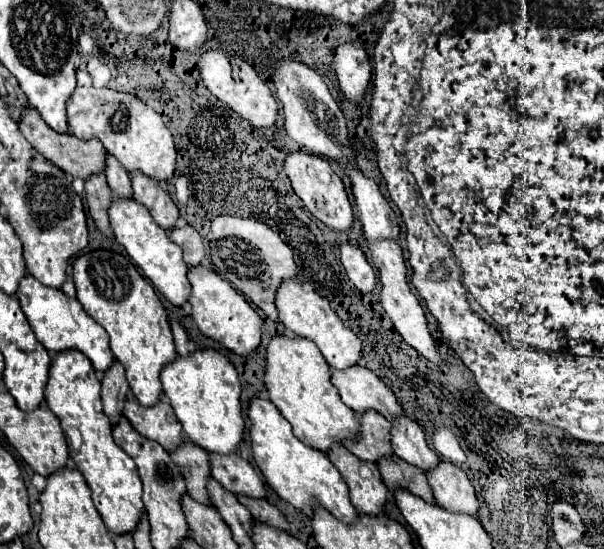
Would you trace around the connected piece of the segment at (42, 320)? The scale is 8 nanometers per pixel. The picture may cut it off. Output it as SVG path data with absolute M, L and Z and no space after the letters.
M26 276L20 282L20 288L18 288L18 300L20 300L20 306L22 306L24 314L26 314L26 320L28 320L30 328L32 328L32 332L36 334L36 338L44 344L44 348L48 352L58 354L58 352L64 352L64 350L78 350L92 362L92 366L98 372L106 372L112 366L114 354L112 354L112 350L108 346L106 330L100 324L96 324L82 310L80 302L76 298L68 298L62 290L46 288L36 278Z

